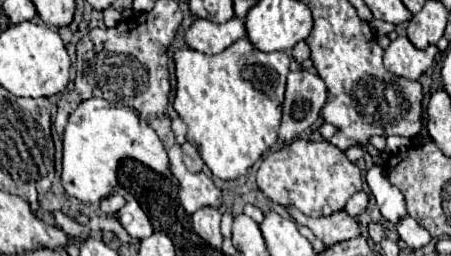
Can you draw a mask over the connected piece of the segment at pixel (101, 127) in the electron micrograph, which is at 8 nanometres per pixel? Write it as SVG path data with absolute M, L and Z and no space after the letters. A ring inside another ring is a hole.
M88 99L80 103L64 129L64 159L62 159L62 185L70 197L96 203L114 193L118 185L117 169L120 159L139 159L164 177L172 177L168 153L158 139L156 131L142 123L136 111L106 99Z

